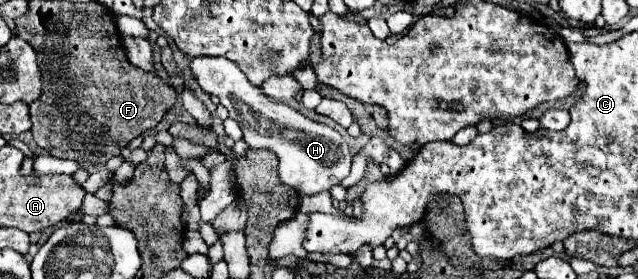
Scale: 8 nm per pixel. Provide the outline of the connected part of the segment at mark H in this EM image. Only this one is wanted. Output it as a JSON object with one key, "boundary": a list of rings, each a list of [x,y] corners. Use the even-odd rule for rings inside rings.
{"boundary":[[[193,57],[191,71],[199,87],[209,95],[217,95],[221,105],[229,111],[229,117],[241,125],[243,139],[249,147],[269,149],[279,157],[279,177],[299,195],[331,191],[335,183],[341,183],[349,175],[351,153],[341,133],[329,125],[307,119],[285,103],[271,101],[259,91],[259,87],[249,83],[233,61],[225,57]]]}

